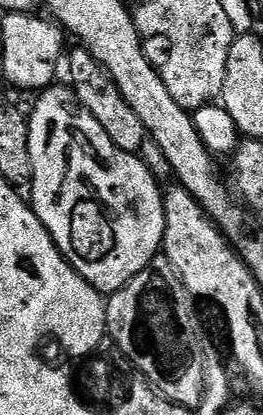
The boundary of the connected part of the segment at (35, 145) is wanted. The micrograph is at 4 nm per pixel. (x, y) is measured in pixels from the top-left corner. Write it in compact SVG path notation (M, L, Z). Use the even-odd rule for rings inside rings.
M51 85L37 96L38 104L34 107L34 112L29 112L30 136L28 137L28 145L32 153L32 177L28 184L29 202L34 208L36 217L48 229L48 233L54 239L54 243L60 249L62 256L67 259L76 270L79 271L89 283L100 293L113 293L118 291L124 285L128 285L128 281L132 281L146 267L154 262L159 254L162 238L166 236L166 204L164 202L164 191L158 180L155 179L152 172L149 171L148 165L142 159L140 154L125 152L124 149L118 148L108 137L108 133L104 131L104 127L96 121L96 117L92 113L88 113L88 109L82 107L82 103L69 86Z

